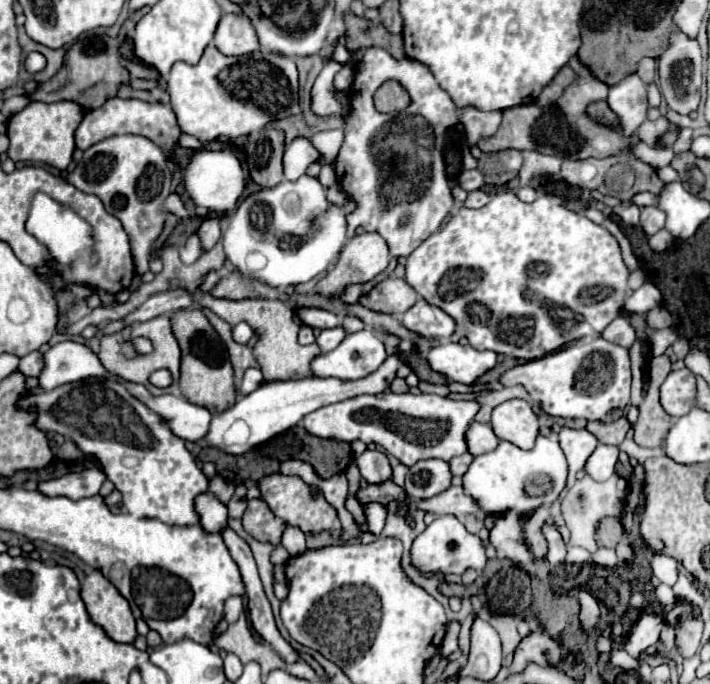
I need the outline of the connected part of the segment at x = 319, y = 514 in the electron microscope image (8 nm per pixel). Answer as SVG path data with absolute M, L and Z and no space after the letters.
M271 474L265 476L259 484L263 500L269 504L269 508L287 524L291 526L299 526L303 532L321 532L325 528L333 528L337 524L337 512L331 504L327 504L327 500L321 498L313 498L311 496L311 486L307 486L301 478L297 476L285 476L285 474Z

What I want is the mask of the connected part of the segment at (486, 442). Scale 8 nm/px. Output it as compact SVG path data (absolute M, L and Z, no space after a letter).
M473 422L469 432L467 432L467 444L469 444L469 452L473 456L479 456L483 452L495 450L499 446L499 438L493 434L489 424Z

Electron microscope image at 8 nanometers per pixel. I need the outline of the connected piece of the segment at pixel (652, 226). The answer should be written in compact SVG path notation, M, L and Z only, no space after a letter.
M647 206L641 210L641 226L647 236L653 236L665 226L665 212L657 206Z

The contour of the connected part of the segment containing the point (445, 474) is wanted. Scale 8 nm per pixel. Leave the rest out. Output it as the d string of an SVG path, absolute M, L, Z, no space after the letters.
M421 460L413 468L409 468L409 474L405 478L405 490L415 500L429 500L431 496L437 496L439 492L451 488L451 480L453 474L447 462Z

